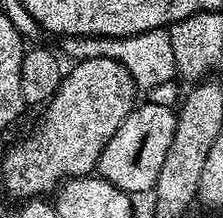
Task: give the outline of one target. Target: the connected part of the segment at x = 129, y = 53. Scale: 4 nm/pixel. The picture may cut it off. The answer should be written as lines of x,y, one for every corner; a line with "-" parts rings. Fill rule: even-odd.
165,28
147,30
146,33
134,34
124,38
102,38
90,35
64,35
59,38
59,52
73,62
89,60
90,57
110,57
118,60
130,73
137,90
149,93
154,88
171,82
176,76
174,54
170,37

